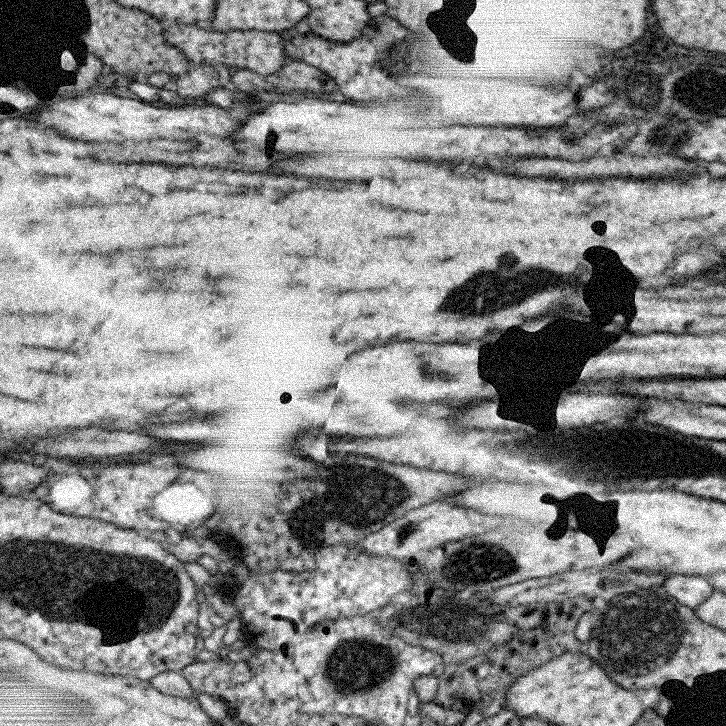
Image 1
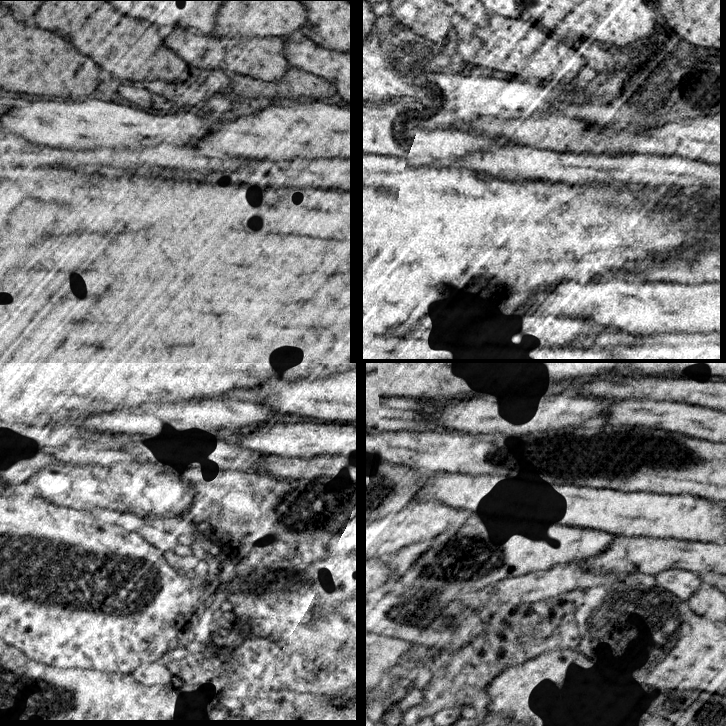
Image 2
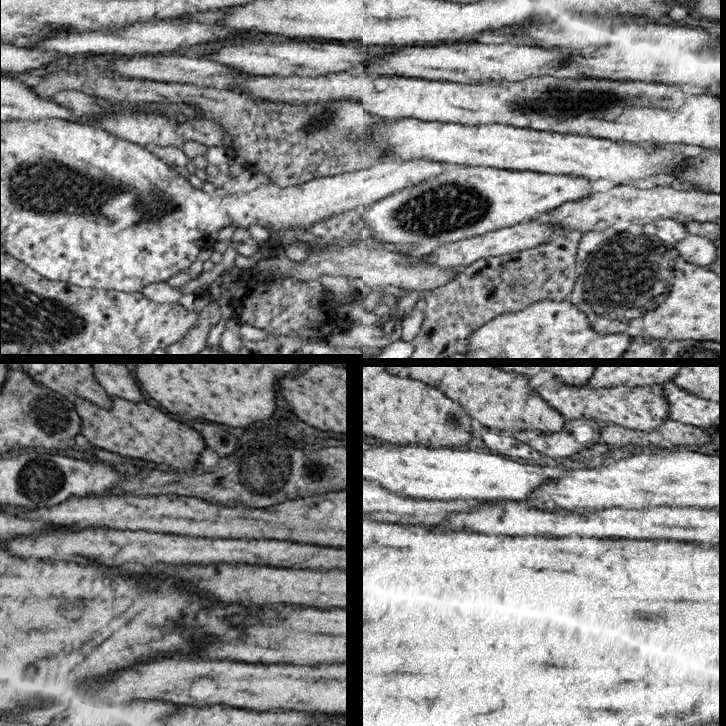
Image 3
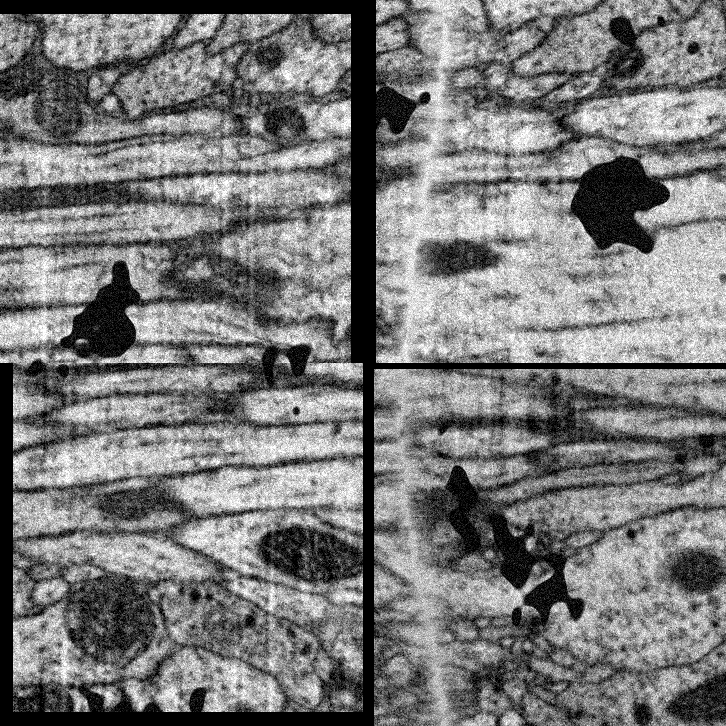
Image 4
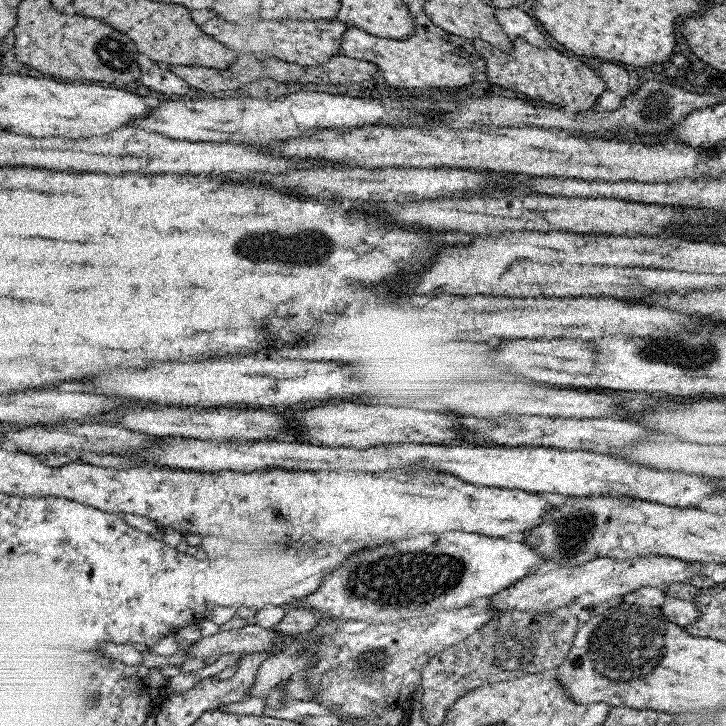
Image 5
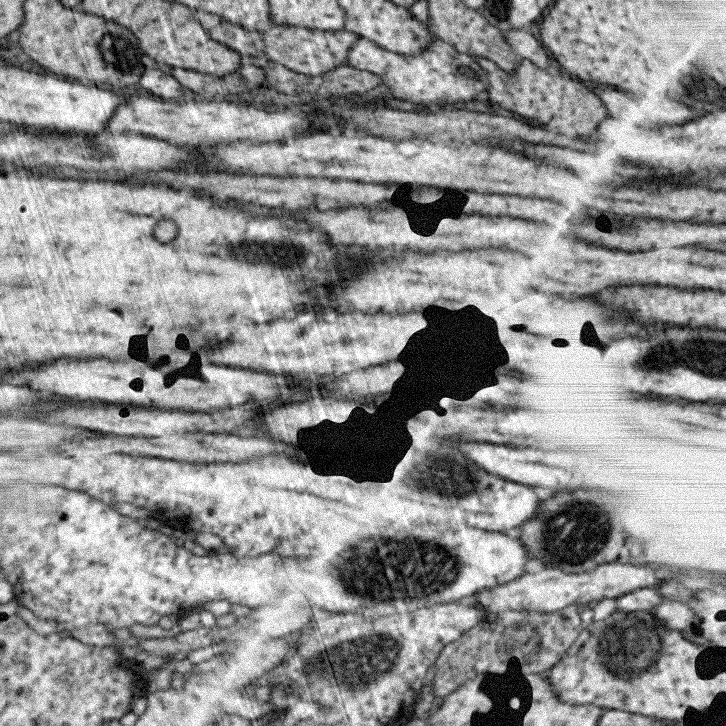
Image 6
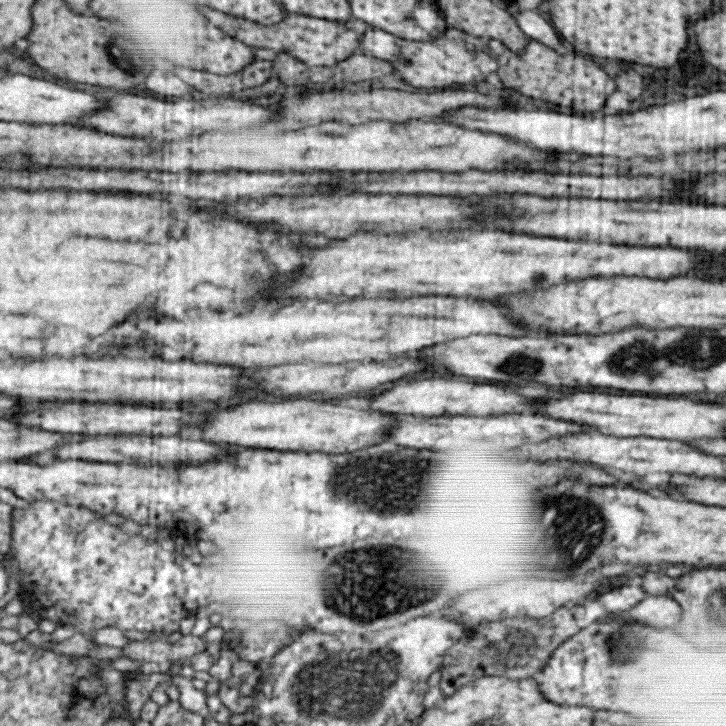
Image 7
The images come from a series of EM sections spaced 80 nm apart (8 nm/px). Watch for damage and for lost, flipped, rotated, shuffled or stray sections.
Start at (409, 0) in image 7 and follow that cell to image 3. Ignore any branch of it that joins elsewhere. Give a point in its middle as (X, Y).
(708, 371)

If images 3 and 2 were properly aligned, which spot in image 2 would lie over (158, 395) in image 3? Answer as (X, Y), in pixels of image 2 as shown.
(543, 13)

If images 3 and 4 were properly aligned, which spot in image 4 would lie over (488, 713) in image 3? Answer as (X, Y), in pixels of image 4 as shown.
(613, 353)

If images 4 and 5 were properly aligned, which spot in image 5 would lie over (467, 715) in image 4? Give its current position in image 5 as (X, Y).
(267, 701)

